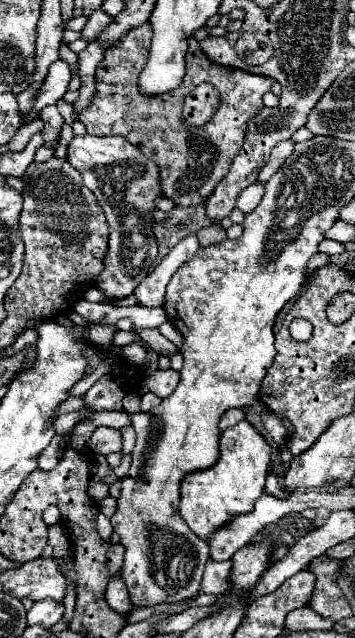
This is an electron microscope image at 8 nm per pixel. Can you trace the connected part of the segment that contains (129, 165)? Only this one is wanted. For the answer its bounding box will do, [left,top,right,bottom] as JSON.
[66,135,160,301]

